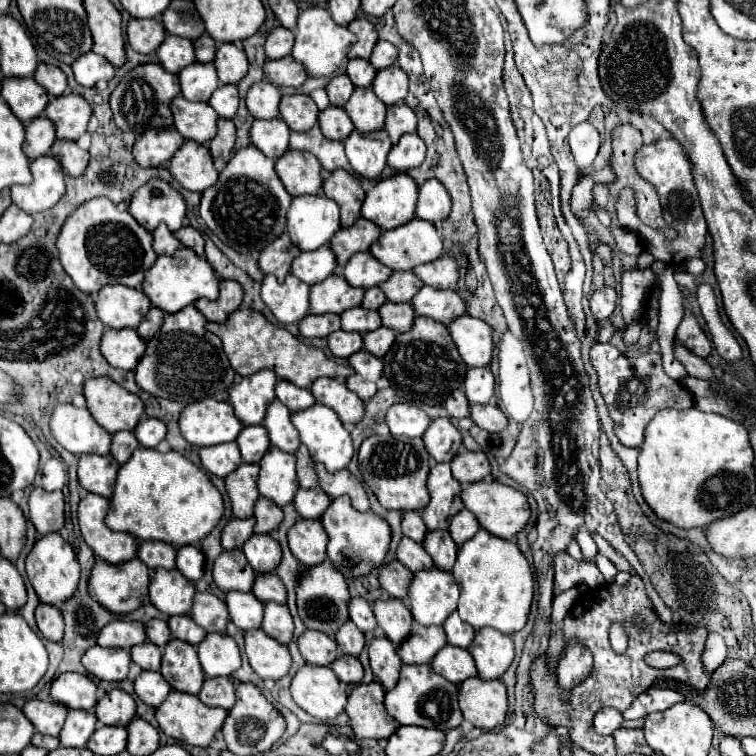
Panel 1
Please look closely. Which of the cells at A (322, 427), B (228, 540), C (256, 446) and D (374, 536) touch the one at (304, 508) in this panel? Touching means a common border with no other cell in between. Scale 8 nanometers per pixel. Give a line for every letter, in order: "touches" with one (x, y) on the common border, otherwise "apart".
A: apart
B: apart
C: apart
D: touches (326, 508)

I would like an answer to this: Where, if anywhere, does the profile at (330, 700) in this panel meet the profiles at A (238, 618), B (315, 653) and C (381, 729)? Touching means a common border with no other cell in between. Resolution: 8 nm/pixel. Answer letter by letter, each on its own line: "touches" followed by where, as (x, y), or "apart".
A: apart
B: touches (317, 665)
C: touches (346, 701)

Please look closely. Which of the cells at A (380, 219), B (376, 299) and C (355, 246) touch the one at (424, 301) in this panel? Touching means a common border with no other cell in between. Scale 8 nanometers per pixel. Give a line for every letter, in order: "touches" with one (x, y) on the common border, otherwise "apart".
A: apart
B: apart
C: apart

